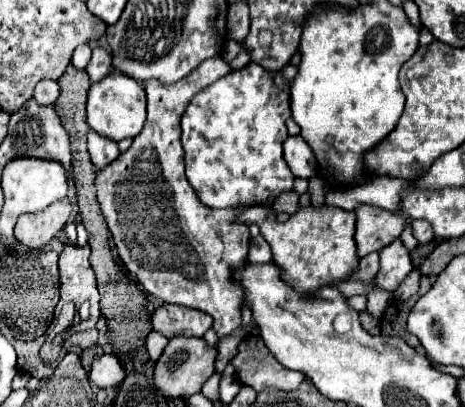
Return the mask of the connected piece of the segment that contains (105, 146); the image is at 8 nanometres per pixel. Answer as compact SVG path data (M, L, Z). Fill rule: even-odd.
M89 130L89 134L87 134L87 150L89 150L91 162L97 168L105 168L107 164L111 164L119 156L117 142L103 138L103 136L95 134L93 130Z

